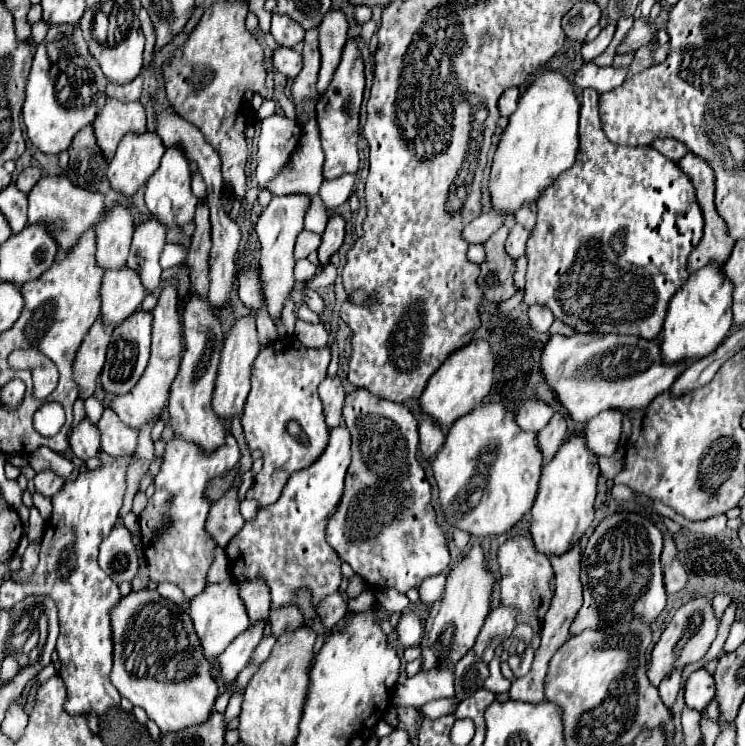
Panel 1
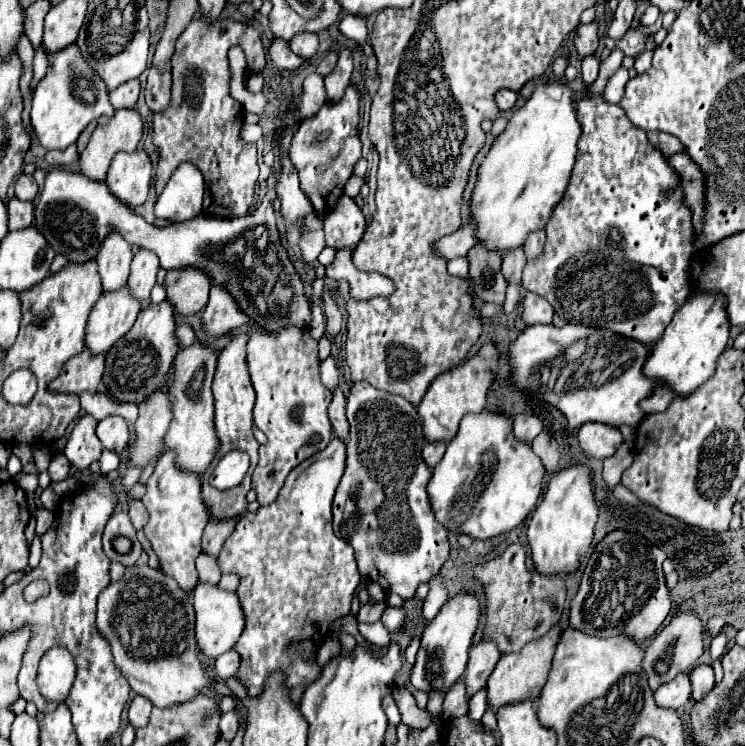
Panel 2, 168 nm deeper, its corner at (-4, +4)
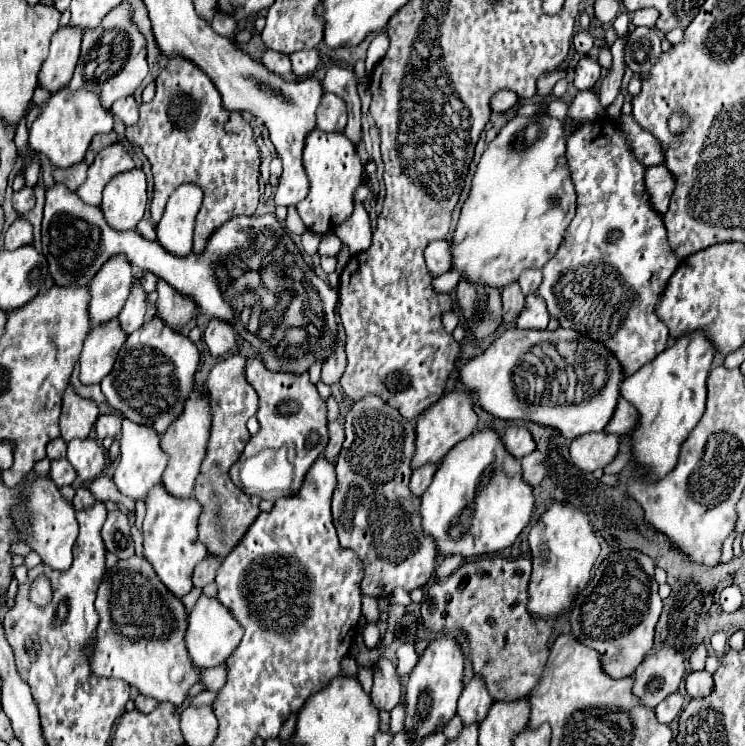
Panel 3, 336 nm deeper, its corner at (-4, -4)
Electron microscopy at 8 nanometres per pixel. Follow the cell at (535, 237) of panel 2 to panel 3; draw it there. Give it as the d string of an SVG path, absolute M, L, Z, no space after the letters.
M526 270L526 272L522 272L522 276L520 276L520 280L518 280L524 296L536 294L540 282L542 282L542 272L540 272L540 270Z

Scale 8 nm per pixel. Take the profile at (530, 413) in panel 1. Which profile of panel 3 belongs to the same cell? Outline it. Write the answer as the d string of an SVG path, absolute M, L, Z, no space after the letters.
M510 426L506 430L506 434L502 436L502 442L504 442L506 450L518 460L536 450L536 442L534 442L532 434L522 426Z

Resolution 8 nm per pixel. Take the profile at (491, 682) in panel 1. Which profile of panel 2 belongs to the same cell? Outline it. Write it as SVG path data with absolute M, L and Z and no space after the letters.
M482 688L482 692L478 692L478 694L474 694L472 698L470 698L470 710L468 710L468 716L472 718L472 720L480 720L482 718L482 714L486 712L486 708L488 708L488 698L486 698L486 688Z

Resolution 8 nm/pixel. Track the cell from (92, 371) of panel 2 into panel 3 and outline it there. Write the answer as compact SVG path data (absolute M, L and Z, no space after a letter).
M72 386L64 392L62 414L60 414L60 432L66 442L74 438L88 438L94 422L98 418L98 404L78 396Z

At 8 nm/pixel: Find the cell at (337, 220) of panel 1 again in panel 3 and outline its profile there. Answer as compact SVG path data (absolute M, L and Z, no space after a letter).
M356 202L352 216L334 230L342 244L350 246L352 254L364 252L372 244L372 228L370 228L370 218L362 202Z

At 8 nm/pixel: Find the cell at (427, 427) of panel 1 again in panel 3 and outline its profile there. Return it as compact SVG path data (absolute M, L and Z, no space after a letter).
M426 464L426 466L416 468L416 470L412 472L412 478L410 478L410 492L412 492L414 496L422 496L422 494L426 492L426 488L428 488L430 482L432 482L432 476L434 476L436 468L438 468L436 464Z

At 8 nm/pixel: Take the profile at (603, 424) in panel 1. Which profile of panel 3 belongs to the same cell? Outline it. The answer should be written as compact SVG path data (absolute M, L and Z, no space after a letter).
M590 432L586 436L578 436L570 444L572 462L584 470L594 472L596 468L608 466L618 454L618 436L606 432Z

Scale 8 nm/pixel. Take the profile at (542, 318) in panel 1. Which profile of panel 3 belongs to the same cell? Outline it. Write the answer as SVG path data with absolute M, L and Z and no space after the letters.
M532 294L532 296L526 296L526 304L516 322L516 328L544 330L548 326L548 320L550 320L550 314L546 310L546 302L542 300L542 296Z

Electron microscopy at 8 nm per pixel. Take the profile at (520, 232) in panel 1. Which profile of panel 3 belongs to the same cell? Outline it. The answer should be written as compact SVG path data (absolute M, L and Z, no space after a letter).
M516 282L502 290L502 306L504 306L504 316L502 316L504 324L510 324L520 316L524 308L524 294L520 292L520 286Z

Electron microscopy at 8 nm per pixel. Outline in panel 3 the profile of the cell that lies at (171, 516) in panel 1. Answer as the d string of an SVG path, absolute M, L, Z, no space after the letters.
M156 484L150 490L150 496L146 500L146 518L142 526L144 556L154 566L162 584L180 598L192 590L194 566L208 556L206 546L198 540L198 516L200 506L194 498L176 498L168 494L162 484Z

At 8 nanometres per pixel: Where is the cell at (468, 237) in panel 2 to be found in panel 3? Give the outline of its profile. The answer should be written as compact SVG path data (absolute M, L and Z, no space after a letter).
M438 240L438 242L430 242L424 250L426 256L426 266L428 272L432 276L440 276L444 272L448 272L452 266L452 254L450 254L450 244L446 240Z

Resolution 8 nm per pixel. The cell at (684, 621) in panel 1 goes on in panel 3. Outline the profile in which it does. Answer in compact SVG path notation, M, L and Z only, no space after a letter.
M662 646L658 652L646 656L634 672L634 696L640 704L656 708L664 698L674 694L686 670L682 650Z

